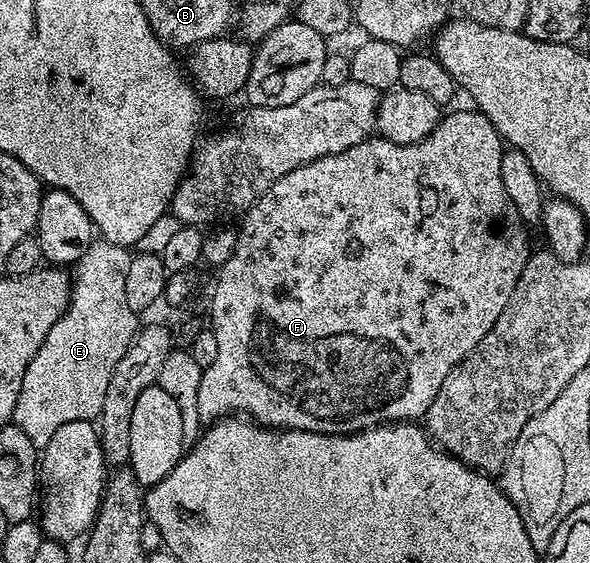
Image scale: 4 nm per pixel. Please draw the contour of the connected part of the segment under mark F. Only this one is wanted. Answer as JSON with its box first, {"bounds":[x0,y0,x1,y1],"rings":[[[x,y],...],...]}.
{"bounds":[198,109,532,435],"rings":[[[458,109],[455,113],[447,112],[438,126],[429,133],[420,143],[411,145],[397,145],[391,141],[381,139],[367,139],[356,147],[348,147],[342,153],[328,155],[324,159],[316,159],[312,163],[304,163],[296,167],[296,171],[288,171],[284,179],[276,179],[272,187],[264,196],[259,197],[256,204],[246,210],[241,218],[242,229],[237,230],[238,242],[235,245],[231,258],[217,270],[218,282],[214,285],[214,298],[210,301],[210,321],[217,338],[217,358],[212,359],[202,371],[200,379],[200,399],[198,400],[198,420],[202,423],[213,423],[223,420],[231,415],[245,415],[253,419],[257,424],[272,429],[299,429],[300,431],[312,431],[313,433],[332,433],[345,435],[347,433],[362,433],[366,429],[375,429],[378,425],[391,423],[410,423],[415,419],[425,418],[432,399],[436,399],[436,391],[448,379],[448,375],[455,367],[461,365],[462,360],[477,349],[479,343],[488,335],[488,331],[500,319],[500,311],[508,307],[508,299],[512,299],[512,291],[516,291],[516,283],[526,266],[526,260],[530,258],[532,246],[530,237],[526,234],[527,222],[518,214],[518,208],[508,199],[508,191],[504,191],[504,179],[500,173],[504,142],[502,136],[492,127],[492,123],[483,113],[470,109]]]}

